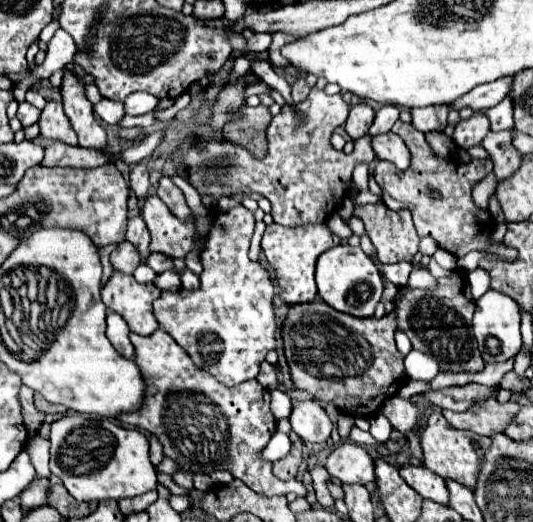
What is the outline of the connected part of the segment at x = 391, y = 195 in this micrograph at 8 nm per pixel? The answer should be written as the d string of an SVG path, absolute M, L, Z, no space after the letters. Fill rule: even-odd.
M395 123L393 131L405 141L405 145L411 151L411 165L401 171L393 167L389 161L377 161L373 169L373 177L383 189L385 205L391 211L409 209L413 213L413 223L419 233L419 237L433 237L437 245L457 257L467 255L469 251L491 251L507 261L517 259L517 251L505 247L503 243L493 243L491 233L495 227L495 221L491 219L489 211L481 211L473 199L471 199L471 187L481 181L485 175L493 171L493 163L489 159L473 159L469 163L453 163L451 159L443 159L435 155L431 145L425 139L423 131L417 131L411 123Z

